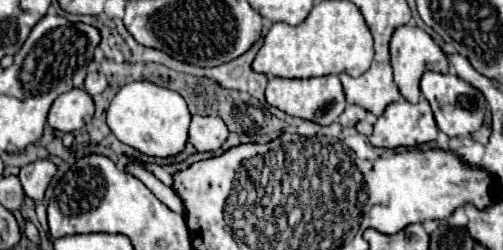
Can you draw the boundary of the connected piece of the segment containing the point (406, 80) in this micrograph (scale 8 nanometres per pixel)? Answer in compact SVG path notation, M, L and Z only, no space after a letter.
M405 24L399 26L393 36L391 36L391 64L393 64L393 74L395 74L395 84L399 86L401 94L411 102L419 102L419 80L423 72L435 70L435 72L447 72L449 70L449 58L443 54L441 46L419 26Z

